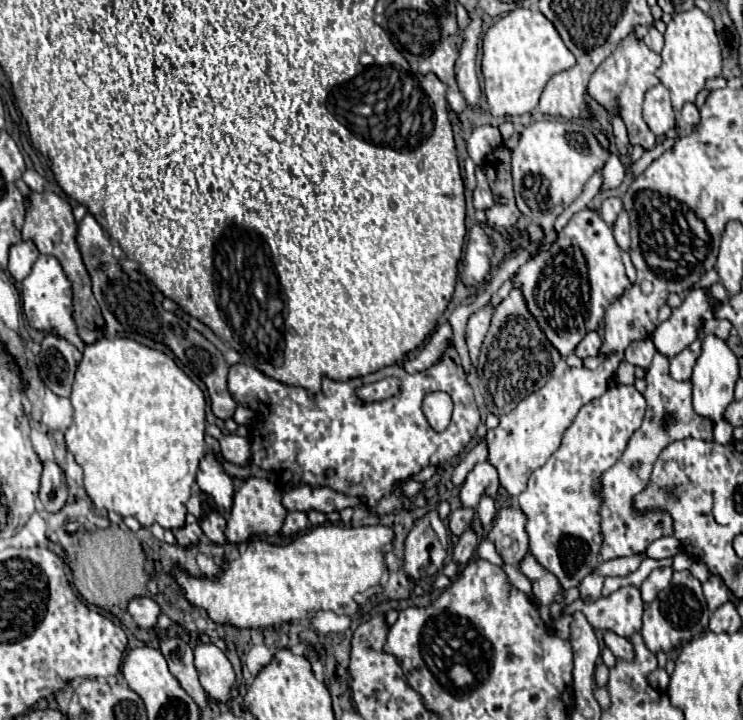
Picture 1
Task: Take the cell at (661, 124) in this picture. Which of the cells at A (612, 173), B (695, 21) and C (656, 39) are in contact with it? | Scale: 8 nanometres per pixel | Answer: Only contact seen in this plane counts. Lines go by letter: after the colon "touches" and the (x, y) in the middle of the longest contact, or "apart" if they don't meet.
A: apart
B: touches (669, 96)
C: apart

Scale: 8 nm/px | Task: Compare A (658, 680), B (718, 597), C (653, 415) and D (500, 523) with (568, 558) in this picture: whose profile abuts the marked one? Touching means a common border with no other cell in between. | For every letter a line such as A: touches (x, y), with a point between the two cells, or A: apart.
A: apart
B: apart
C: touches (610, 467)
D: touches (525, 525)

